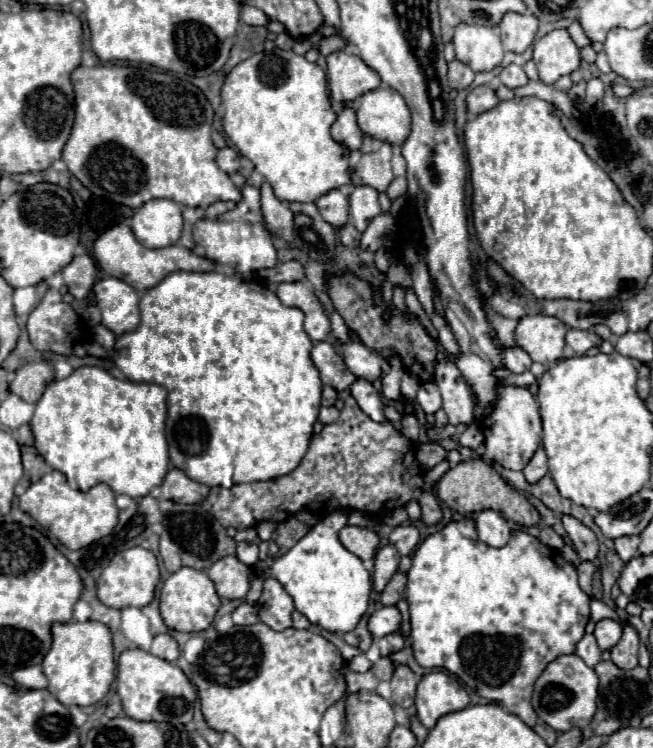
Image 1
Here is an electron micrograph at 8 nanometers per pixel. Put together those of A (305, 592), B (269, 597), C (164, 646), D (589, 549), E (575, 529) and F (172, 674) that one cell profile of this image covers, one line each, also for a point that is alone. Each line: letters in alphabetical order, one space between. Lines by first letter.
A
B
C
D E
F

